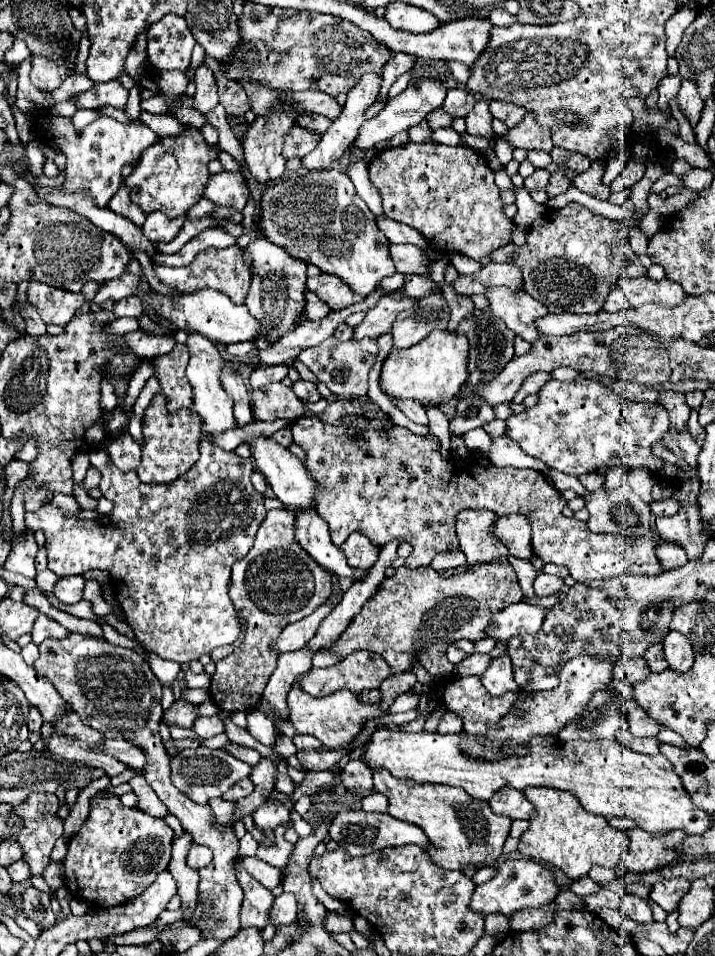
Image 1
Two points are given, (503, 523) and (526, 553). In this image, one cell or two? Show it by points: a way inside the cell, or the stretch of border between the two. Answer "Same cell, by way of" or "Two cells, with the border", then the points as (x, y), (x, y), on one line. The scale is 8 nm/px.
Same cell, by way of (519, 542)

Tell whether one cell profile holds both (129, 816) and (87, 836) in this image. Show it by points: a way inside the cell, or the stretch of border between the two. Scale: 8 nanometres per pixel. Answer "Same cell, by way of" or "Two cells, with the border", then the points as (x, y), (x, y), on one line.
Same cell, by way of (116, 822)

